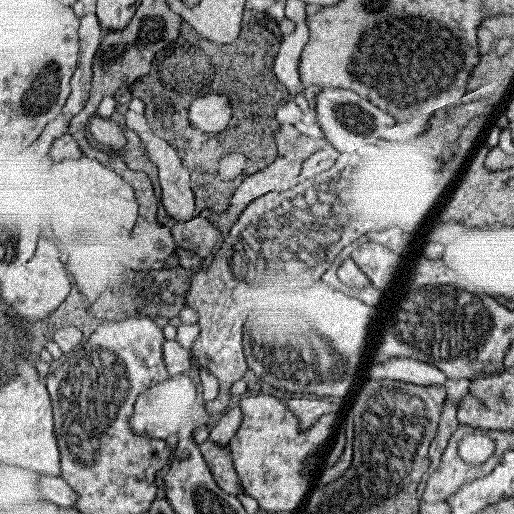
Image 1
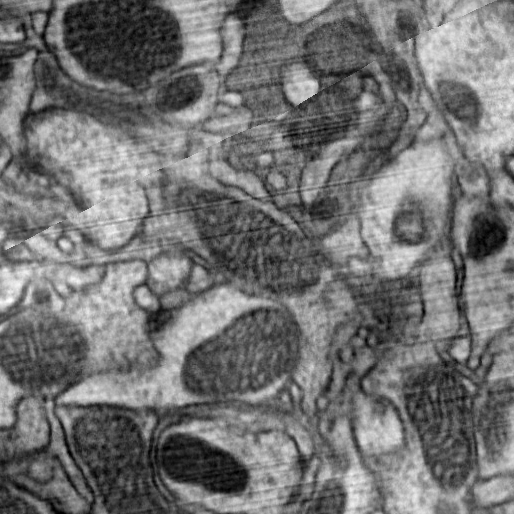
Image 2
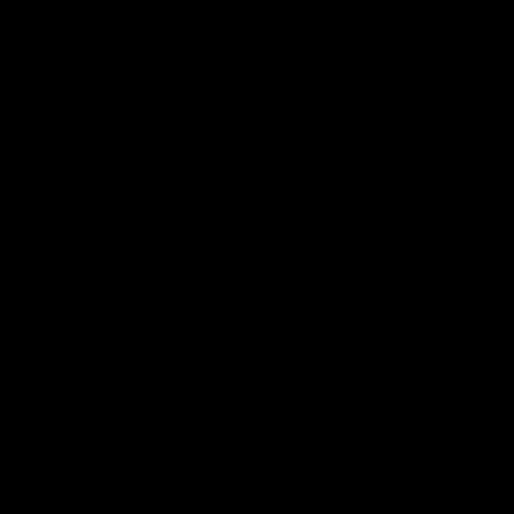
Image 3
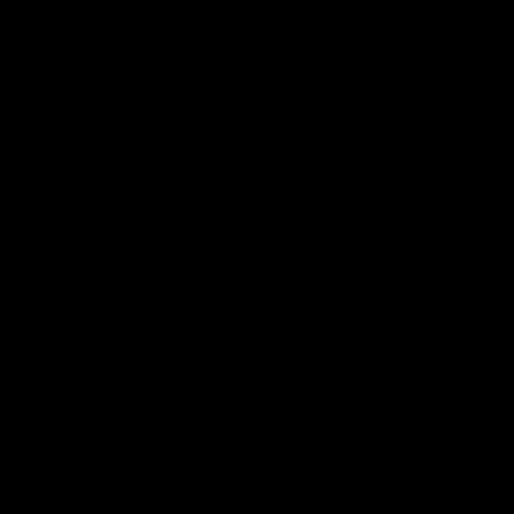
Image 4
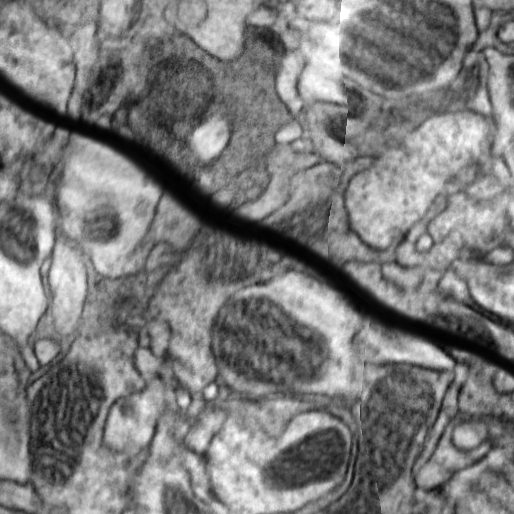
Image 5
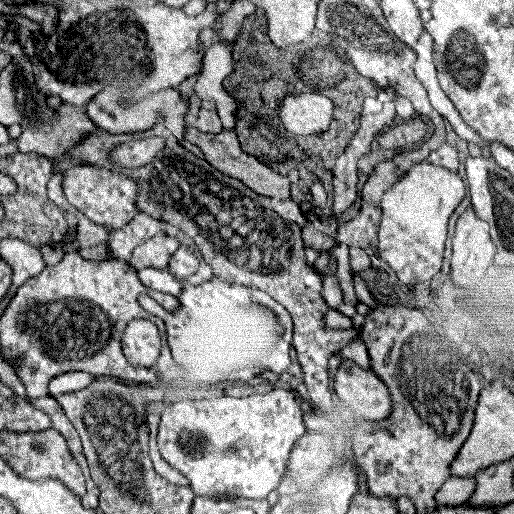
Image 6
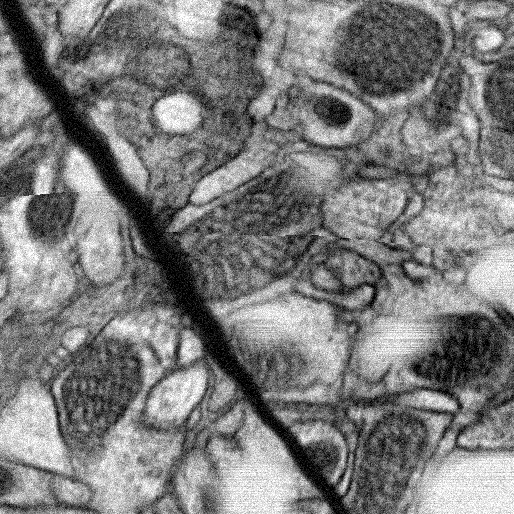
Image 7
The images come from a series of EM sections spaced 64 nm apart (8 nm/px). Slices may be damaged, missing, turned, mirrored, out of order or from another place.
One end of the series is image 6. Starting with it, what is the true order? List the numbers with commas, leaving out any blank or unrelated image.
6, 7, 1, 5, 2

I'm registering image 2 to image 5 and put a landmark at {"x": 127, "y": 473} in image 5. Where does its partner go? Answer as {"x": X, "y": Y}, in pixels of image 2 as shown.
{"x": 378, "y": 473}

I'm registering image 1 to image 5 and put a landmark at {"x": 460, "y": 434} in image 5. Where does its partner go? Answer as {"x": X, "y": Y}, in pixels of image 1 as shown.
{"x": 465, "y": 450}

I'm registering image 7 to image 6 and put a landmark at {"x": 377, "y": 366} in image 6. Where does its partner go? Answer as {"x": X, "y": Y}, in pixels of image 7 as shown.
{"x": 166, "y": 365}

